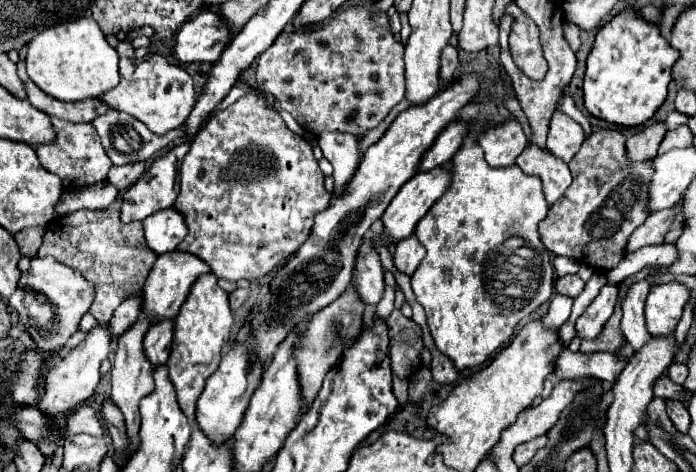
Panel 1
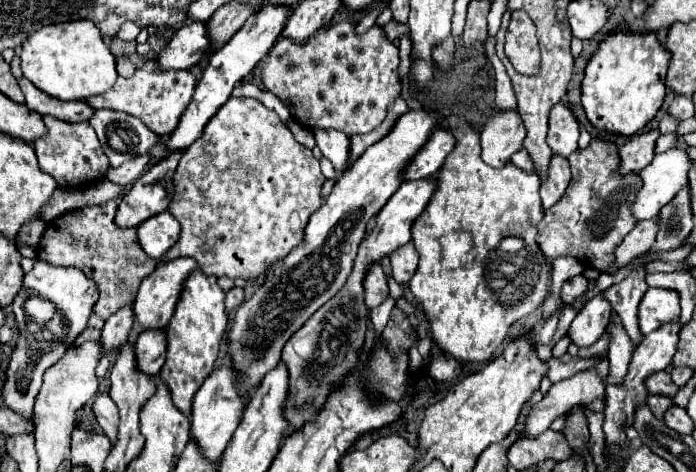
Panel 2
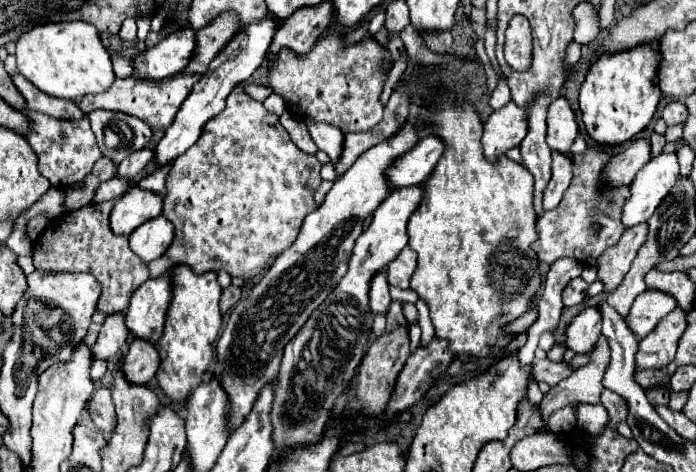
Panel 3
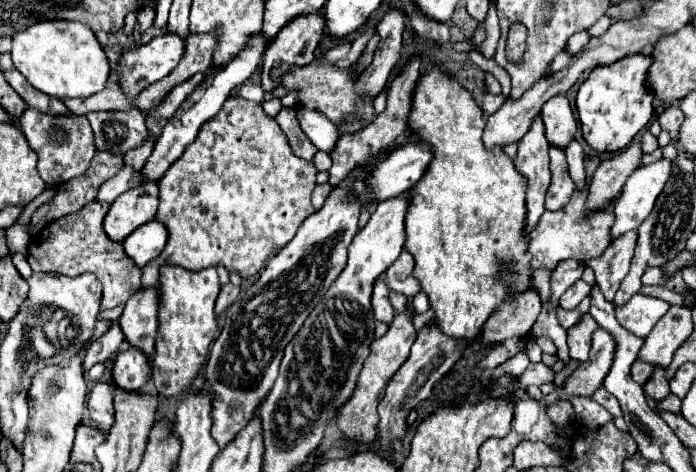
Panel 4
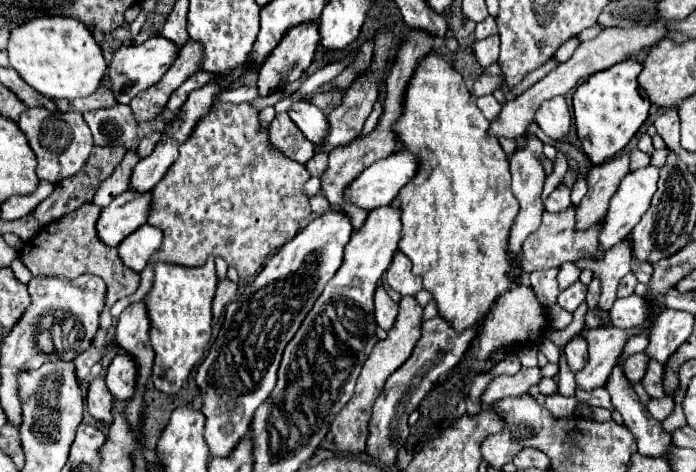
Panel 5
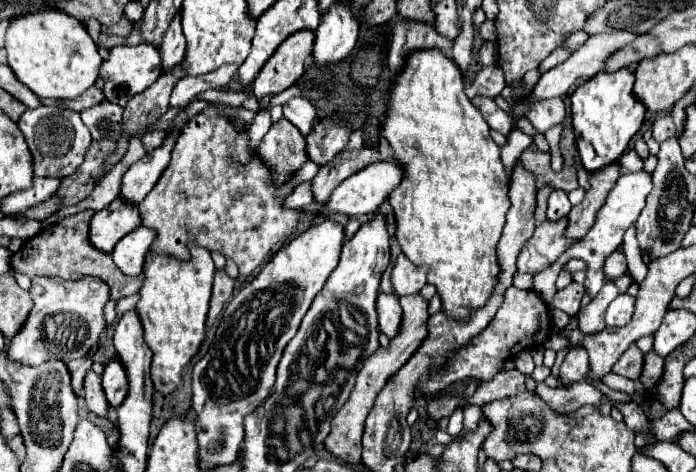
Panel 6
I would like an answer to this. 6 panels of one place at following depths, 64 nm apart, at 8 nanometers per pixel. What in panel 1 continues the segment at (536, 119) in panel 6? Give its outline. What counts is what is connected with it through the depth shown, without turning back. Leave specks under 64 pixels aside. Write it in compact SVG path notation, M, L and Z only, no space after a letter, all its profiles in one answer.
M556 110L550 120L550 132L548 132L548 150L556 158L570 162L572 156L580 150L584 142L584 130L578 122L574 122L564 112Z

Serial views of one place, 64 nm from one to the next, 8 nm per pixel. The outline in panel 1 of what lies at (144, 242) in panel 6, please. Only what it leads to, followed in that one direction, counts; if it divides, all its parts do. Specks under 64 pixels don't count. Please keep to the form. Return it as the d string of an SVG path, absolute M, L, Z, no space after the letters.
M174 208L148 216L148 220L142 222L142 228L148 248L158 256L164 252L172 252L188 232L184 216Z

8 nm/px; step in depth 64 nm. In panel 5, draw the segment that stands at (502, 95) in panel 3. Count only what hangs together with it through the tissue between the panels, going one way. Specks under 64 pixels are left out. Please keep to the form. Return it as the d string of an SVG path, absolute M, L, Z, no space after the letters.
M482 96L482 98L478 98L478 108L482 110L482 114L488 118L488 120L494 120L498 114L500 114L500 104L496 102L496 98L494 96Z

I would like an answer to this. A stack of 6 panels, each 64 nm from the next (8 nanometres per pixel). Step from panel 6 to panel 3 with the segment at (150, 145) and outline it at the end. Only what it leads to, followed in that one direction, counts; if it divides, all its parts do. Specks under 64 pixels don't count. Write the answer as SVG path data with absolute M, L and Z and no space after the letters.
M142 148L140 152L132 152L132 156L126 156L120 166L118 166L118 176L128 176L128 178L136 178L144 166L152 160L154 152L150 148Z

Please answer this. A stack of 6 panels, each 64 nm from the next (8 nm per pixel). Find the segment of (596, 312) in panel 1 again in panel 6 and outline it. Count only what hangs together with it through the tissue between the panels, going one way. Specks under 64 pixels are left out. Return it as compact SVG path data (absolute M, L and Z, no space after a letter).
M570 346L570 352L560 366L560 384L562 386L572 386L576 382L586 382L588 380L588 352L578 346Z

